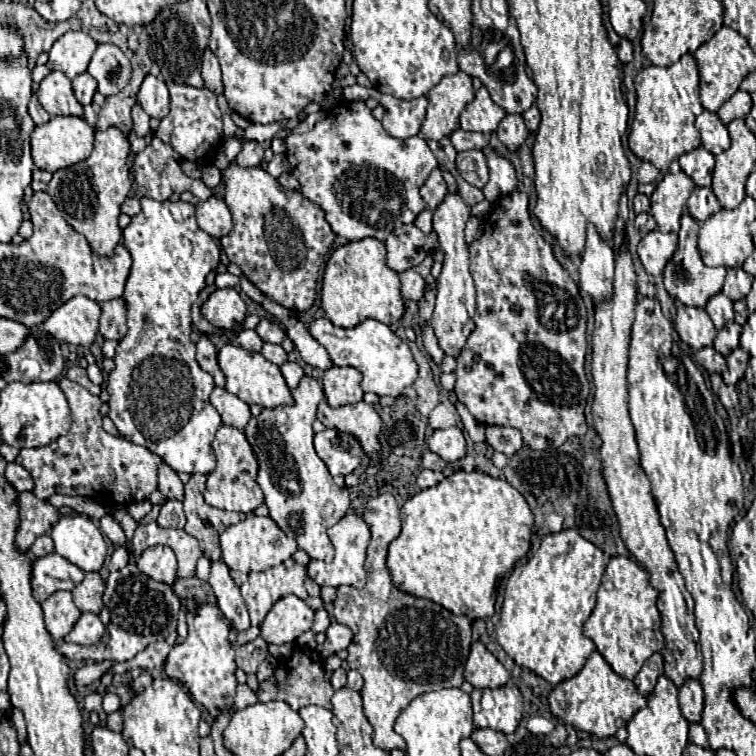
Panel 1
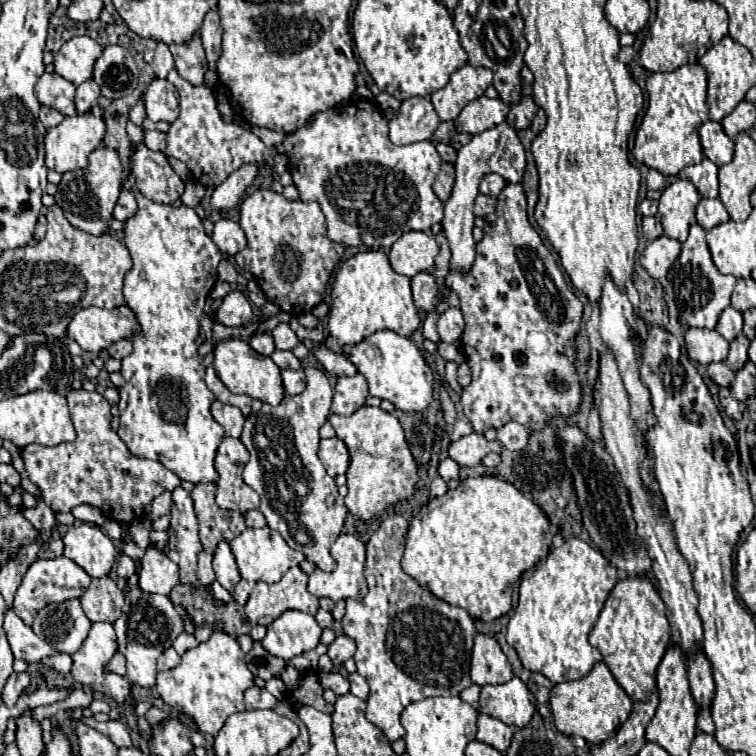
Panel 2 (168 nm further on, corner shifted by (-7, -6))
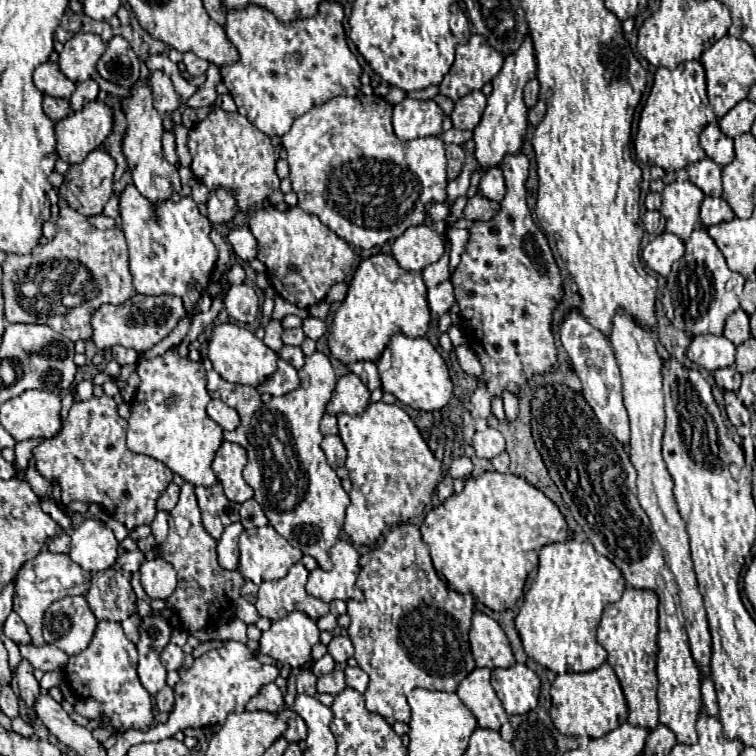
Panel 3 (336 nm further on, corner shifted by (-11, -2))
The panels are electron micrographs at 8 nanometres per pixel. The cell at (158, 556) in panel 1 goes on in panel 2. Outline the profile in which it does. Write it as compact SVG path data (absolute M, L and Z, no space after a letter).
M148 548L142 558L140 570L140 588L150 594L170 594L178 584L178 564L174 564L164 552Z

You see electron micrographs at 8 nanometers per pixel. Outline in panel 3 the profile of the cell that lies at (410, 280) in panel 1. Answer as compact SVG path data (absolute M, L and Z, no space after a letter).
M440 234L439 236L445 245L444 256L442 256L436 264L430 264L430 266L426 266L426 268L422 270L422 278L424 278L424 282L426 282L426 286L428 286L428 288L438 286L440 282L444 282L444 280L448 280L448 278L450 278L450 242L444 235Z

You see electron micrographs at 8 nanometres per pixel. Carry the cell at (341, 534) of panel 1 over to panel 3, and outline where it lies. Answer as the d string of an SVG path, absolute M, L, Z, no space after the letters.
M336 542L330 550L332 558L332 570L324 572L320 568L312 570L308 576L306 592L314 598L320 598L324 602L332 600L360 600L362 592L356 586L358 578L358 550L350 542Z

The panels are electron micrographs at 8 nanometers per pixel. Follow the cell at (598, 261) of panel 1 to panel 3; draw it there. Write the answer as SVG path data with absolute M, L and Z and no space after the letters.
M622 310L614 316L614 328L610 334L610 342L620 366L622 374L622 392L624 392L624 406L630 418L630 460L638 472L638 500L644 512L650 518L652 532L658 538L664 560L670 566L680 594L680 604L686 616L686 632L690 638L692 656L700 668L700 674L710 674L710 656L712 656L712 642L704 612L702 594L698 592L696 574L692 568L688 534L684 520L678 514L678 506L672 494L672 478L662 460L662 432L664 432L664 392L662 392L662 360L656 352L656 340L652 334L636 324L634 318L624 314Z

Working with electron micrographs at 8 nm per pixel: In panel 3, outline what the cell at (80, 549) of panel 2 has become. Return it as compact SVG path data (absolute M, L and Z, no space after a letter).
M98 518L84 520L72 532L70 558L92 574L110 568L116 562L116 550L118 540L114 538L114 532Z

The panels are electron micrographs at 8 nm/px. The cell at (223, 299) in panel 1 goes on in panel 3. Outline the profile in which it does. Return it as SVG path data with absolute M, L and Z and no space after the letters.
M238 284L238 286L230 286L226 298L224 298L228 316L236 322L244 322L244 324L252 324L258 316L258 296L254 292L252 286L248 284Z

